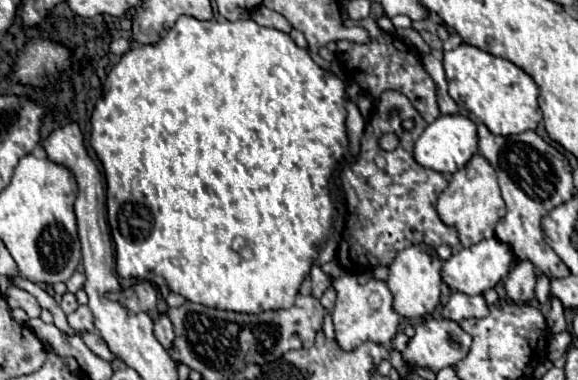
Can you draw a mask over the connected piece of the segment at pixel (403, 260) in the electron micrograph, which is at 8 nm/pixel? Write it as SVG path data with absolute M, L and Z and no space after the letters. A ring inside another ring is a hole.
M411 245L409 249L397 253L393 263L389 265L387 285L393 293L393 307L399 315L407 319L419 319L439 305L439 293L443 283L441 267L441 259L433 251L421 251L421 245Z

